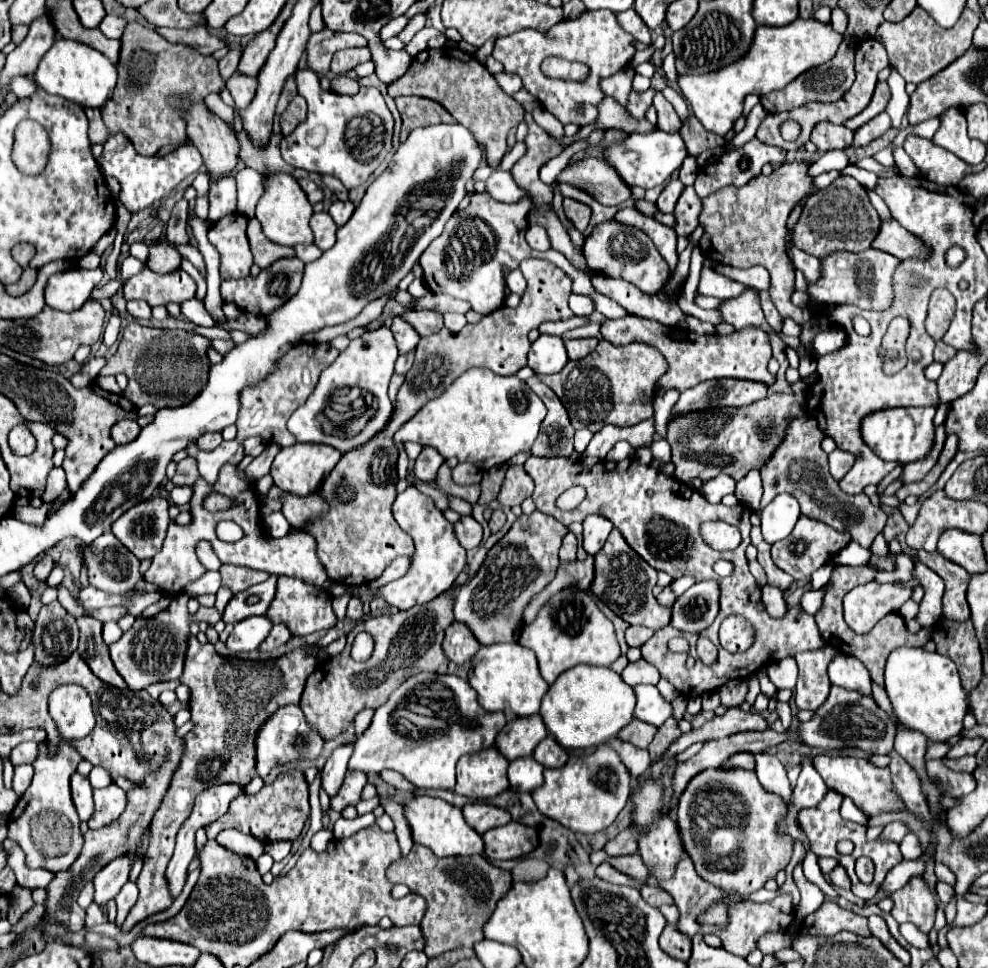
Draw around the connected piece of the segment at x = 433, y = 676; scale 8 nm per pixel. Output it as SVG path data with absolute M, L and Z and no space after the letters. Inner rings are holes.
M417 673L409 677L385 705L375 711L369 729L355 741L353 755L347 769L363 773L379 773L383 767L395 769L405 775L415 787L429 789L453 789L455 785L455 765L461 755L471 755L481 749L489 749L495 743L497 733L505 727L503 713L485 713L477 703L475 689L457 675L437 675L437 673Z

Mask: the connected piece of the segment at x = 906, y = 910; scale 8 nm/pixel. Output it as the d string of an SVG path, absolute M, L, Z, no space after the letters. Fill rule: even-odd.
M911 877L907 885L889 895L893 901L891 915L897 923L913 923L923 933L929 933L935 923L937 903L935 893L923 877Z

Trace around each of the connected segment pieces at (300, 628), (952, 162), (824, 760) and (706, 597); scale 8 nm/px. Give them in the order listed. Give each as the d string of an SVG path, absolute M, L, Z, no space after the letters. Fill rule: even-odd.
M283 575L277 581L277 593L275 593L275 599L271 601L267 617L273 623L281 623L281 621L287 623L293 635L309 635L313 631L331 629L337 623L337 617L331 609L331 595L327 589L317 589L315 585L309 585L301 579L283 577Z
M909 135L903 143L903 149L921 169L921 175L939 185L955 185L955 177L959 177L959 173L969 173L969 165L965 161L947 149L933 145L929 139Z
M817 755L813 759L813 765L819 771L819 775L825 779L827 787L853 799L853 803L863 811L867 819L887 813L887 811L905 809L905 803L897 795L887 767L875 767L871 761L861 759L861 757L841 757L841 755Z
M701 581L677 597L671 607L671 627L699 635L707 629L719 611L719 585L717 581Z

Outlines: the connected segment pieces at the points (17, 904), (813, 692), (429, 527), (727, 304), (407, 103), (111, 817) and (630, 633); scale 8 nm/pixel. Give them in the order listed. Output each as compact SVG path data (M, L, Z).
M15 887L9 893L9 897L11 897L11 903L13 903L11 911L9 911L9 921L11 921L11 925L15 925L21 919L21 915L25 911L29 911L35 903L31 899L31 893L27 889L21 889L21 887Z
M829 645L795 655L799 665L795 701L799 709L817 709L825 703L825 697L829 695L831 689L827 667L829 661L833 661L833 657L837 657L837 651Z
M413 485L397 495L393 503L393 515L395 521L401 525L401 529L409 533L415 541L411 569L407 571L405 577L377 589L377 593L369 593L369 587L363 585L359 593L351 593L351 597L357 597L361 603L383 597L389 605L395 605L397 609L411 609L413 605L423 605L441 595L445 589L449 589L457 579L457 575L465 569L467 557L465 549L453 535L453 525L443 517L443 513L433 505L433 501L427 495L419 493Z
M745 287L745 293L741 293L741 297L723 299L717 311L721 313L721 319L725 323L731 323L739 331L745 327L757 327L763 329L765 333L773 333L763 315L759 291L753 287Z
M395 97L397 109L401 113L403 125L401 125L401 141L407 139L407 135L417 127L437 125L437 123L451 123L455 121L445 107L441 107L435 101L423 99L423 97Z
M107 785L103 789L95 789L93 797L95 797L95 811L93 811L91 819L87 821L89 829L99 829L99 827L109 825L109 821L115 821L127 805L125 791L117 785Z
M631 625L631 627L627 627L627 631L625 631L625 641L627 641L629 647L641 647L651 635L653 635L651 629L639 627L639 625Z

